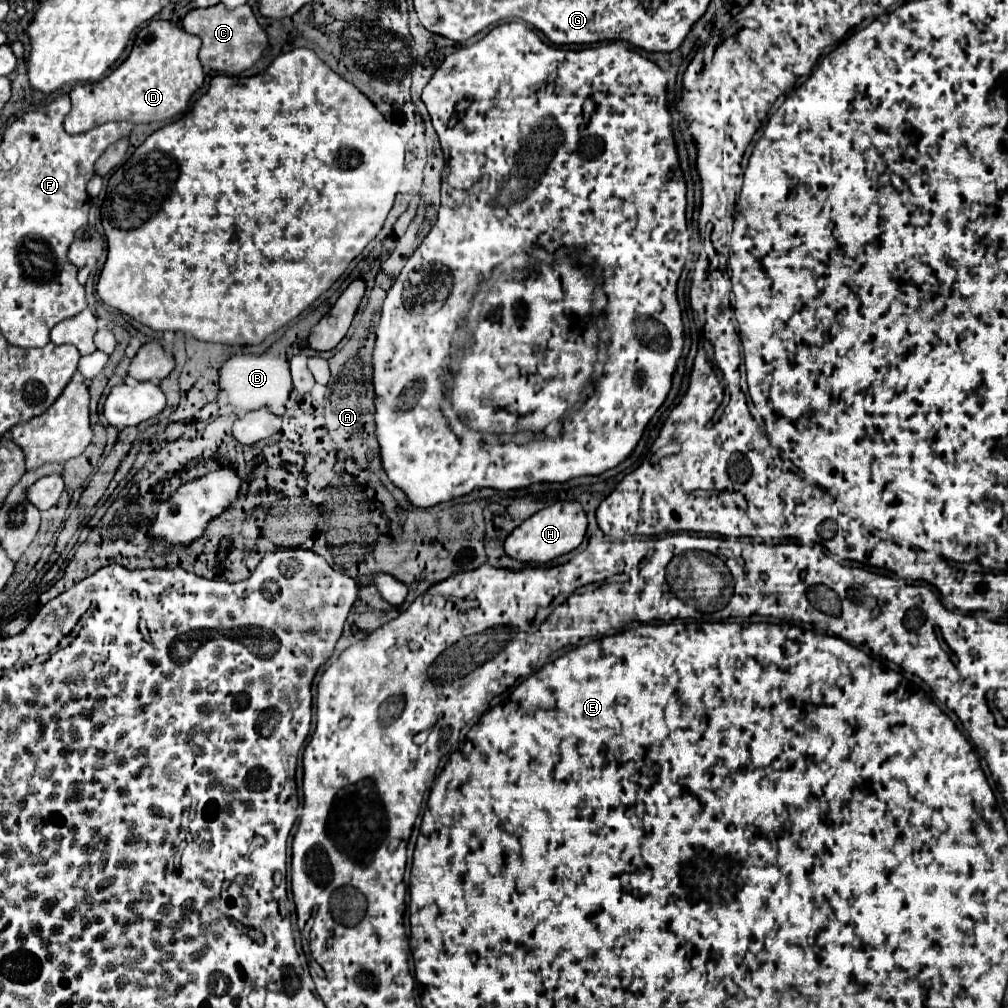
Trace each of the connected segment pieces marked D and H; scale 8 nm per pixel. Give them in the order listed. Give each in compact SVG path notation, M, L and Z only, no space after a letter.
M151 20L137 32L133 48L131 48L129 56L123 60L123 64L119 64L101 82L95 82L89 86L77 84L69 92L73 108L65 118L65 130L69 134L81 134L81 132L87 132L105 122L133 122L133 124L159 122L159 120L169 120L169 118L185 112L189 108L191 96L203 86L203 80L205 80L201 62L197 58L199 48L201 48L201 40L197 36L185 32L183 28L171 26L167 20Z
M559 500L555 504L545 506L543 510L539 510L537 514L529 516L527 520L523 520L523 524L519 524L505 540L505 552L521 562L537 562L537 564L547 564L553 558L571 552L573 548L577 548L583 538L585 538L585 530L587 530L587 514L583 510L583 506L575 500Z

